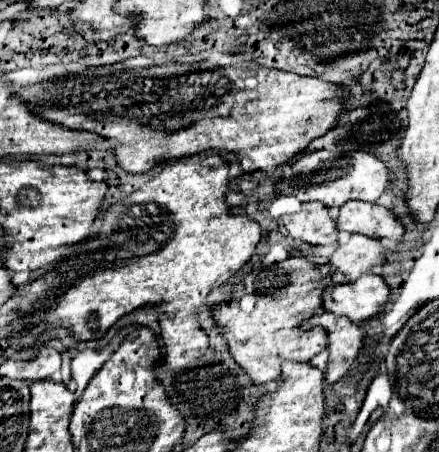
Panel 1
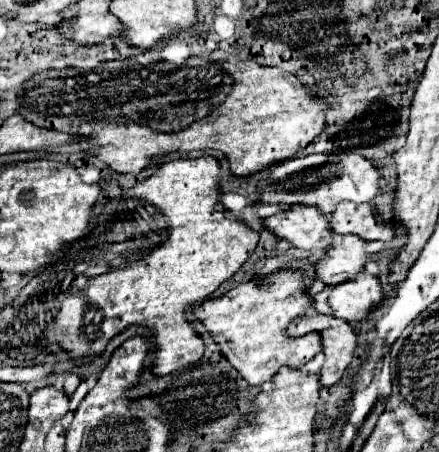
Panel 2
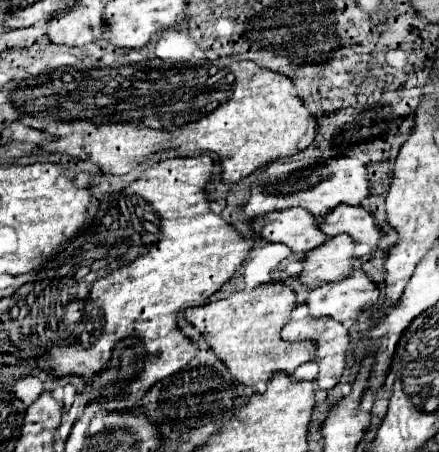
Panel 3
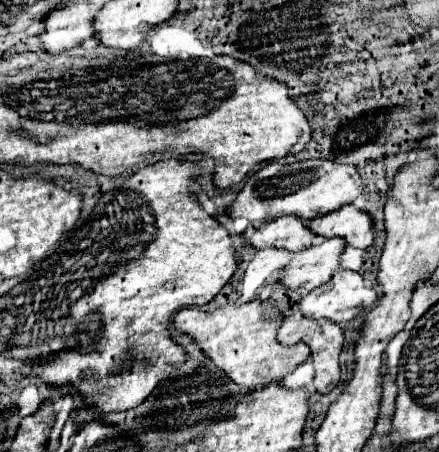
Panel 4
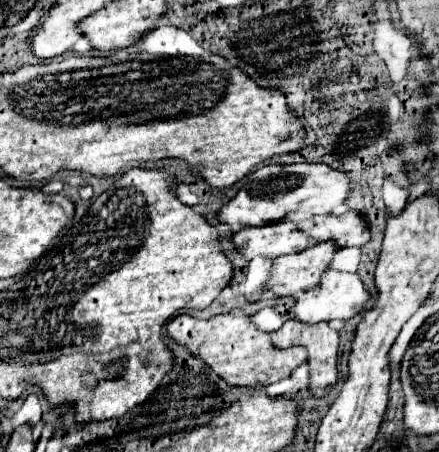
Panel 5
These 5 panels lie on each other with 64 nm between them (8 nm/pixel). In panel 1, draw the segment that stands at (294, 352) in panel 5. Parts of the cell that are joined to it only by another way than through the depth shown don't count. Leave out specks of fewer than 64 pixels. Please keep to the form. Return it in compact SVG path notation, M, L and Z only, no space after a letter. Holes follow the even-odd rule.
M330 268L324 270L324 274L320 278L310 278L306 284L292 284L292 286L284 284L284 288L280 288L280 292L260 292L260 288L252 288L252 284L244 284L243 279L233 287L229 297L212 308L216 324L222 326L222 334L230 348L230 354L248 372L248 376L252 378L254 384L266 384L266 382L278 380L280 366L284 360L312 360L318 352L322 352L328 346L328 342L326 342L328 334L324 332L324 328L306 328L304 330L304 322L310 320L314 316L314 312L322 312L320 296L322 296L324 288L328 288L330 284L332 284Z

